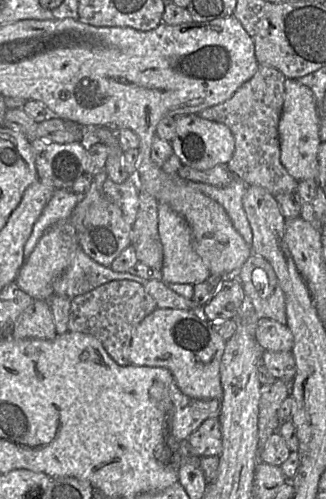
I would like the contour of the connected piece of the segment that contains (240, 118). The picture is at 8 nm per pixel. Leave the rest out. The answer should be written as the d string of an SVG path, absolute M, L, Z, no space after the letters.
M259 65L253 77L240 86L230 99L197 114L203 119L222 123L231 130L235 139L235 149L232 158L226 164L231 174L243 180L248 186L258 185L265 188L274 196L295 191L298 185L298 181L287 172L280 159L278 125L284 102L285 81L286 78L280 71L272 67Z

